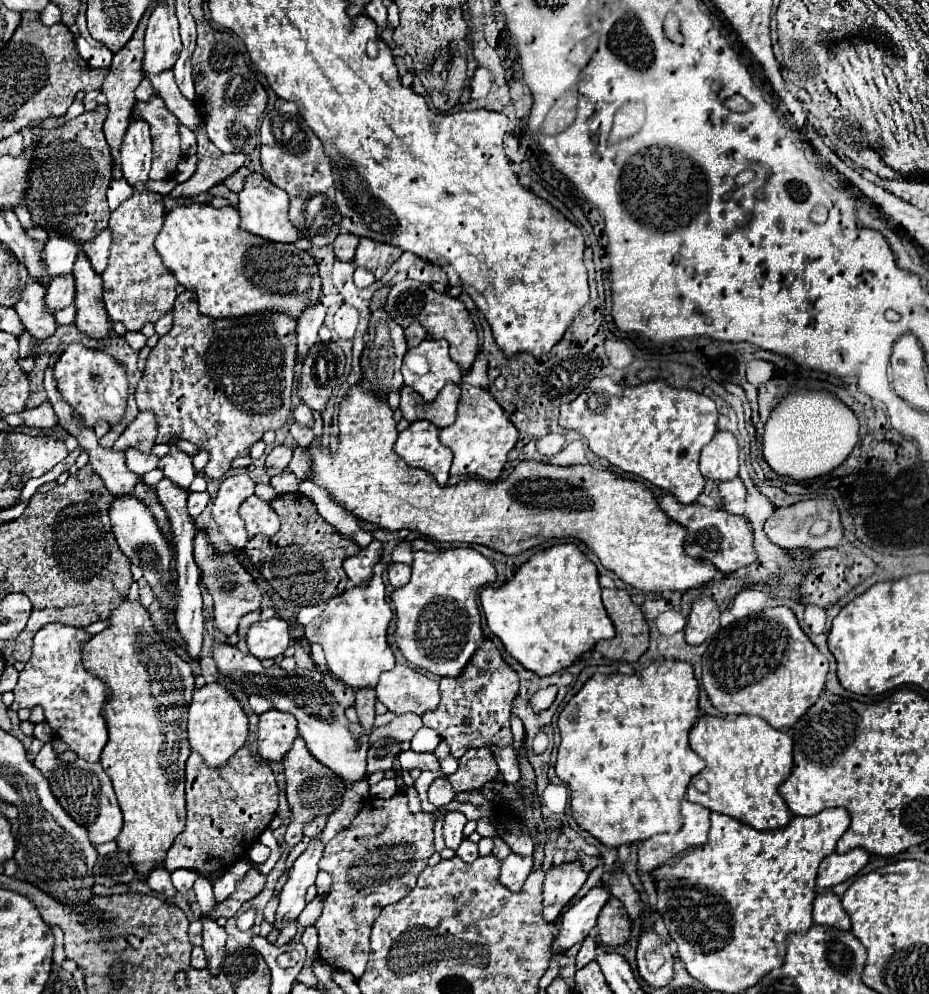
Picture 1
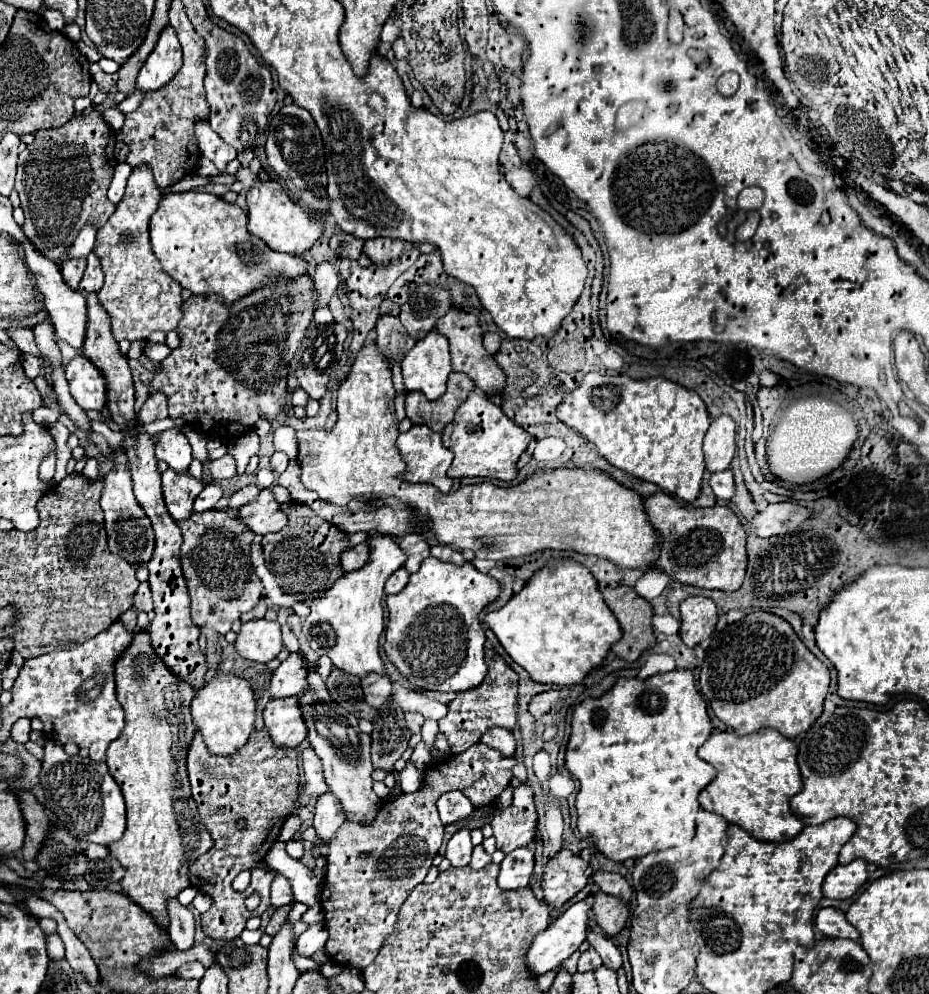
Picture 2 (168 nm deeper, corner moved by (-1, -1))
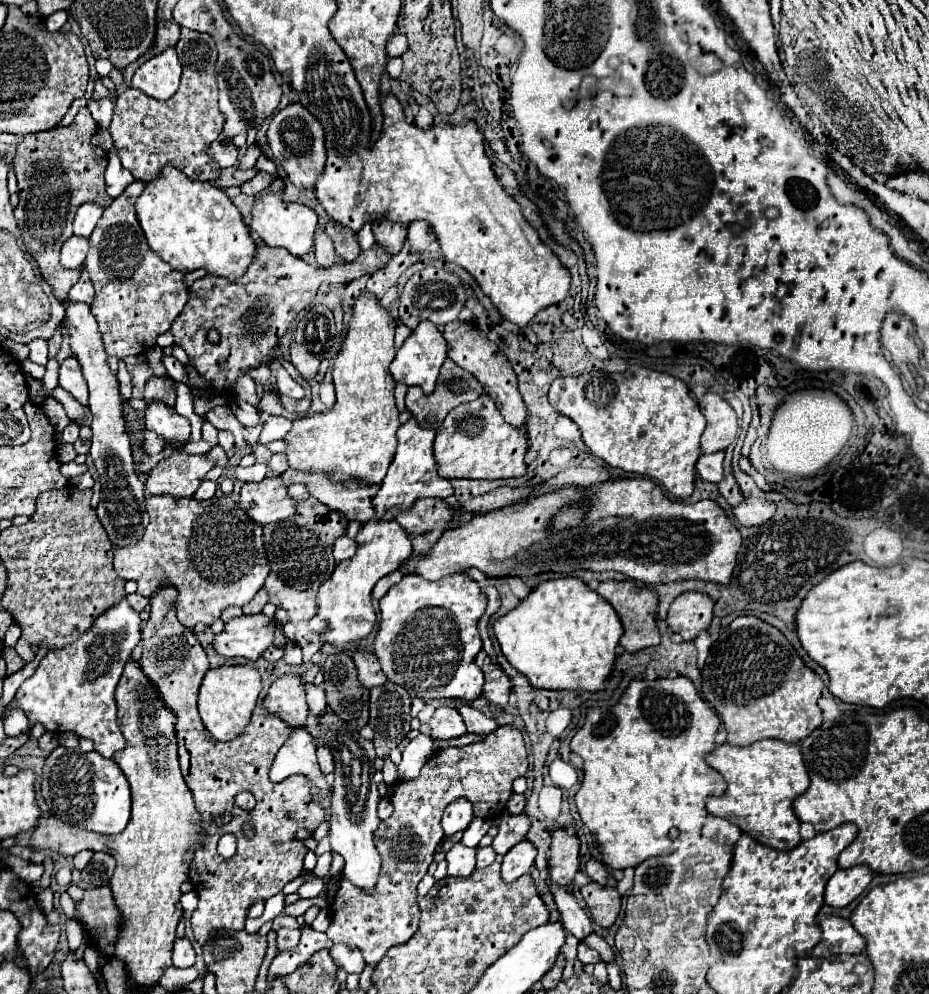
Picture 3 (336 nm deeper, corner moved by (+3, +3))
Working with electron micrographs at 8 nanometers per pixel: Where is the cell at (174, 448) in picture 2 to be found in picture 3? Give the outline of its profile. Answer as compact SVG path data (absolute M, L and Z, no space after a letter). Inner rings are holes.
M153 401L153 403L147 403L143 413L145 413L145 429L159 433L167 443L183 445L189 441L189 435L191 435L189 419L179 415L173 407Z

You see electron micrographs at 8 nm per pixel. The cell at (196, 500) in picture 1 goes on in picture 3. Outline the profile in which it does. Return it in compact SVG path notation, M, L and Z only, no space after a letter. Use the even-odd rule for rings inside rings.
M203 481L193 497L195 499L211 499L211 497L215 497L215 489L217 489L215 481Z

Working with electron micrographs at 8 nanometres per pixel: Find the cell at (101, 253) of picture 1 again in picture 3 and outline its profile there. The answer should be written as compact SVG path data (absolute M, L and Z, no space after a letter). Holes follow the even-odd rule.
M83 269L81 279L79 279L79 283L75 283L75 285L71 287L71 291L69 291L69 295L67 295L67 301L91 305L93 297L95 297L95 295L93 295L93 285L91 285L91 281L89 281L89 273L87 273L87 269Z

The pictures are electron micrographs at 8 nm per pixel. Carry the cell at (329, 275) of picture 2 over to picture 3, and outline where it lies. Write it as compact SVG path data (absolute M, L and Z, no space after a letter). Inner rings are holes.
M317 233L313 253L315 253L315 261L317 261L321 267L331 267L331 265L333 265L335 249L333 249L333 241L331 241L325 233Z

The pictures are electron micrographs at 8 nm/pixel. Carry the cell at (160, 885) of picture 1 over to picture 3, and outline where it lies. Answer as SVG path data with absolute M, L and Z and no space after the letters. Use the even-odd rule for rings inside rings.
M187 937L175 939L173 965L179 967L179 969L185 969L185 967L193 967L193 963L195 963L195 951L191 947L191 941Z

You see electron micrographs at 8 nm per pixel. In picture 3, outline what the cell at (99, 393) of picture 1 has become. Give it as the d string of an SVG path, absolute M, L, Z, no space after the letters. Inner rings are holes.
M69 357L61 363L59 385L63 389L67 389L81 405L87 405L87 381L85 381L75 357Z

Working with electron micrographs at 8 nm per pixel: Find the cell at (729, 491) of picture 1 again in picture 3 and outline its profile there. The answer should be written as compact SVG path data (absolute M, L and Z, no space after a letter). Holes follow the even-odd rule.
M723 451L701 455L697 459L695 469L701 475L701 479L711 481L711 483L719 483L723 479Z

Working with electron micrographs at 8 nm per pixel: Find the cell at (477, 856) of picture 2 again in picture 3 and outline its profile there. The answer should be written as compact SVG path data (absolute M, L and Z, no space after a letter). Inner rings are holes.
M483 847L477 849L477 869L485 869L495 861L495 851L493 847Z

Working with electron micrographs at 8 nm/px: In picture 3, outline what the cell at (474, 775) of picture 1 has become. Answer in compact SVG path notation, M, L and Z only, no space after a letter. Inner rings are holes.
M499 727L495 733L487 735L485 741L473 741L463 747L449 747L437 751L421 769L415 779L401 781L391 803L395 807L393 815L381 821L375 831L375 845L383 859L381 877L377 881L375 893L365 895L353 887L345 877L339 881L339 891L331 899L333 921L327 929L327 937L333 943L347 943L359 947L367 963L377 963L387 953L391 945L409 941L419 925L419 905L417 905L417 883L427 875L433 863L433 853L443 839L441 817L445 807L459 797L465 797L473 809L475 817L495 819L505 811L507 801L513 795L513 781L523 777L529 769L527 751L523 735L515 727Z

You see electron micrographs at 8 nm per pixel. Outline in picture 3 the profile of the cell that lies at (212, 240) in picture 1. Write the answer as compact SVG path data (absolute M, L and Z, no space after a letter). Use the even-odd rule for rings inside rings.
M165 165L159 177L155 177L155 181L145 183L143 193L135 201L135 213L147 237L149 247L175 269L195 271L203 267L207 269L207 273L235 281L247 271L255 255L255 241L251 239L239 209L231 203L231 199L223 193L223 189L215 187L209 181L193 181L183 171L175 169L173 165Z

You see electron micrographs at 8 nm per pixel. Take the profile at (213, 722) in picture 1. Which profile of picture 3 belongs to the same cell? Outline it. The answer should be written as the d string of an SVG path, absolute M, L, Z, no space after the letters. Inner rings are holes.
M221 665L209 669L199 689L199 715L217 741L231 741L243 733L261 693L261 675L251 665Z

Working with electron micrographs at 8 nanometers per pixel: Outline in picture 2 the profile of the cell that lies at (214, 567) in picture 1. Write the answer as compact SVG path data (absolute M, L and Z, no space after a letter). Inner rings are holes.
M231 511L193 513L189 521L177 523L183 531L181 567L191 595L191 619L221 635L231 631L233 621L251 611L263 597L263 585L249 559L249 543L257 537Z

